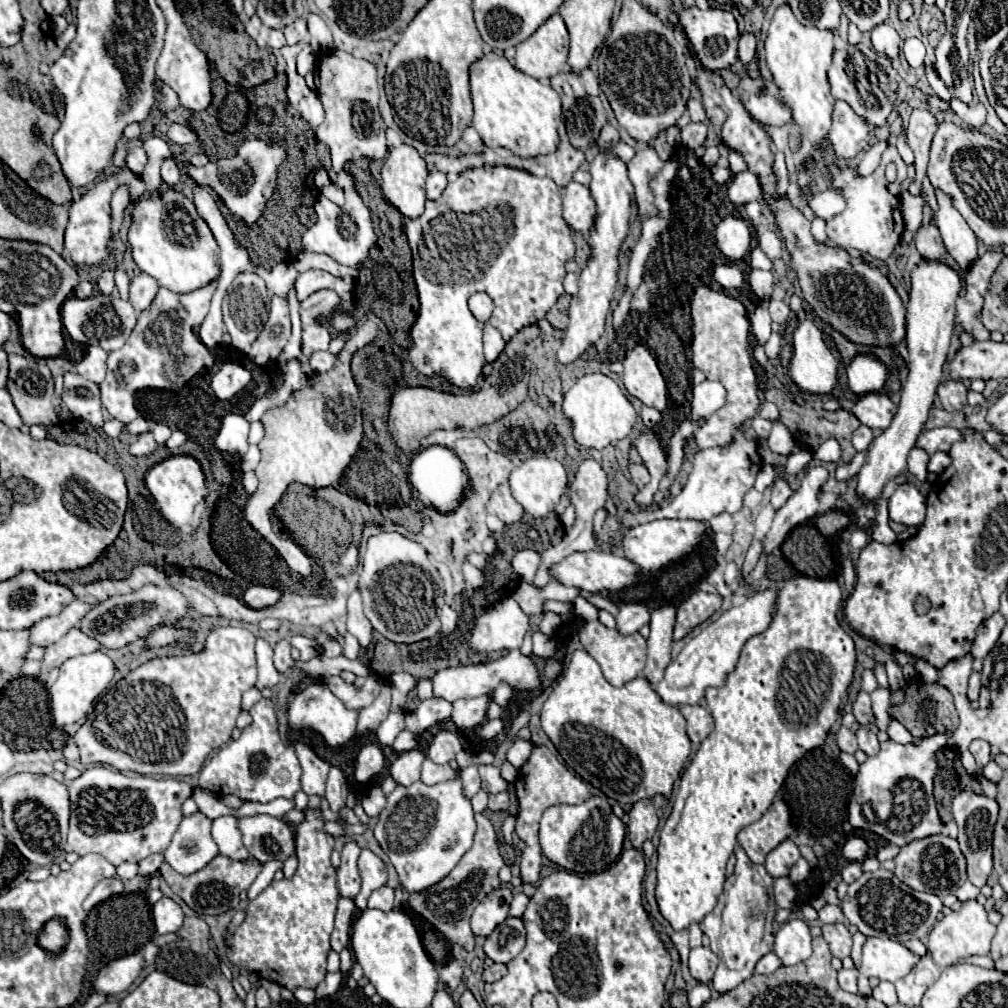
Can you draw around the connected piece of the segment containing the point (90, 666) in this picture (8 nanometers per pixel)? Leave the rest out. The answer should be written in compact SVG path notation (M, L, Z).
M96 651L90 655L78 655L78 657L64 661L60 667L58 681L50 687L50 713L52 713L54 725L62 729L64 725L82 721L94 709L96 701L106 695L108 685L114 677L114 671L116 667L112 659L102 651Z

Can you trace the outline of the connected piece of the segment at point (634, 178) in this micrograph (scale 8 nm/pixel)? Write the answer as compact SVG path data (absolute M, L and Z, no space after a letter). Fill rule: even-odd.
M640 145L636 149L636 155L626 163L628 165L628 177L636 189L636 201L640 209L640 217L648 217L654 213L652 205L652 193L648 189L648 181L662 169L662 161L652 145Z

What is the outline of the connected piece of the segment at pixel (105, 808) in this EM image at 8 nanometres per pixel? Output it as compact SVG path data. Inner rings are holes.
M92 767L86 769L78 779L68 785L70 801L72 801L72 815L70 815L70 831L66 851L74 851L78 855L98 853L108 863L120 865L124 861L138 863L152 853L162 853L170 845L170 837L178 829L182 821L180 807L192 795L194 787L176 777L146 777L146 775L122 775L110 767Z

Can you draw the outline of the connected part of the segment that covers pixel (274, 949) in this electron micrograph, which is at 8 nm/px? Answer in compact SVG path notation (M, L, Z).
M306 809L306 821L296 829L298 869L292 879L273 881L248 905L246 919L230 935L226 953L232 965L252 971L290 991L298 987L316 989L326 975L330 933L338 903L336 869L330 865L334 839L322 831L324 819L318 809Z

